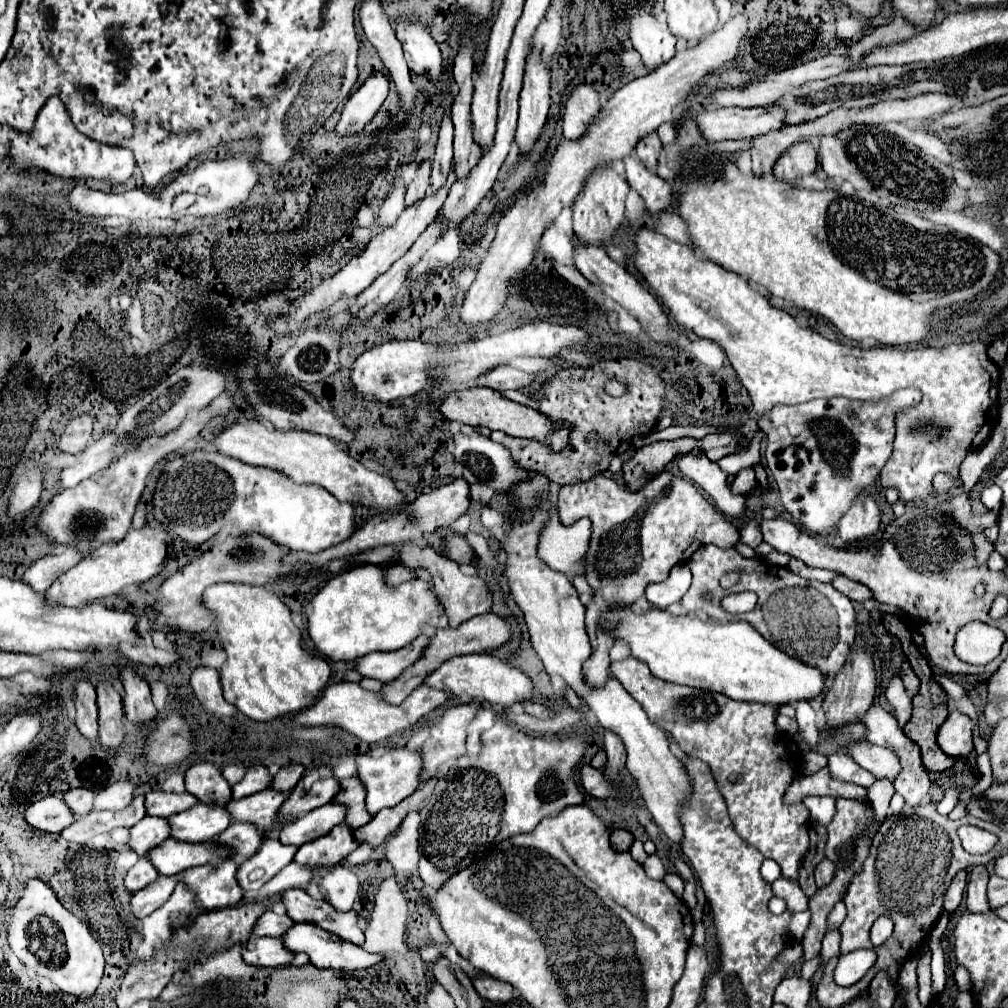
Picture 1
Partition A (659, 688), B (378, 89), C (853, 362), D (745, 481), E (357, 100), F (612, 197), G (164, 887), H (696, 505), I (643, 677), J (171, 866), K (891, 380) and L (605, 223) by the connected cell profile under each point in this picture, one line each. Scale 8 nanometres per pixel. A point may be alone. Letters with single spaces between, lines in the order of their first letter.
A I
B E
C K
D
F L
G
H
J

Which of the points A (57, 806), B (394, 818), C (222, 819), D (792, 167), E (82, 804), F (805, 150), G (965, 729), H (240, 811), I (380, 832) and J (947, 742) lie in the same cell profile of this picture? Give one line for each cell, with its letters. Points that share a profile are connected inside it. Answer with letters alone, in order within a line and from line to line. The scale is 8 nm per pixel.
A
B I
C
D F
E
G J
H

